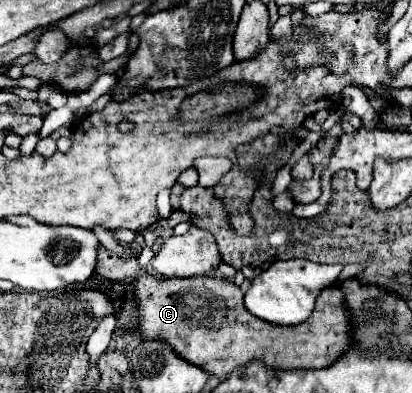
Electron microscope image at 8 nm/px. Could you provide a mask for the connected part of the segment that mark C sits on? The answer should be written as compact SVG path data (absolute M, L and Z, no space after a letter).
M100 247L96 273L112 283L134 287L138 307L136 335L140 341L162 341L184 361L204 369L208 375L226 377L250 361L262 361L274 371L328 367L348 347L348 315L342 305L340 287L326 287L316 299L312 315L292 329L268 325L246 311L242 291L226 279L210 275L190 279L160 279L138 265L136 259L122 261L112 251Z

